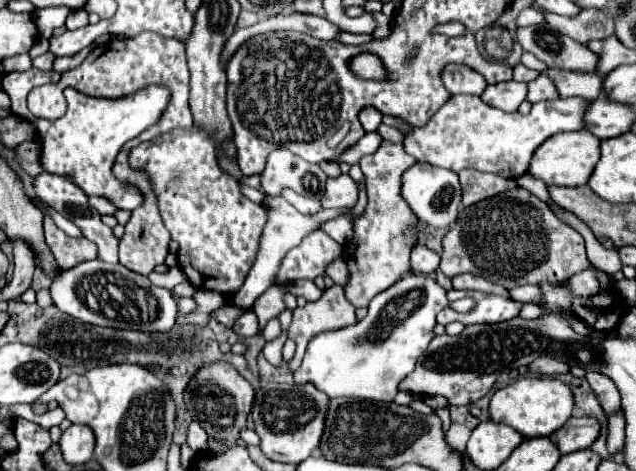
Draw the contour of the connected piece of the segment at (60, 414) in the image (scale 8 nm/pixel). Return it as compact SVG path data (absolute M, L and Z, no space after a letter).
M54 407L54 409L46 411L46 413L44 413L44 415L40 415L40 417L36 417L36 415L34 415L34 419L32 419L32 421L36 421L38 425L42 425L44 429L50 429L50 427L54 427L54 425L60 425L64 417L66 417L66 415L64 415L64 411L62 411L60 407Z

